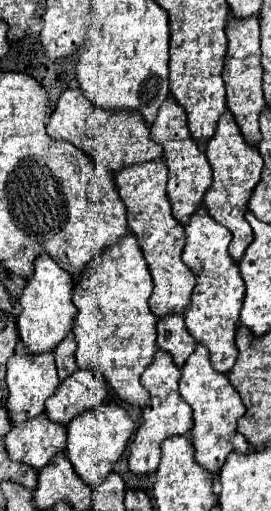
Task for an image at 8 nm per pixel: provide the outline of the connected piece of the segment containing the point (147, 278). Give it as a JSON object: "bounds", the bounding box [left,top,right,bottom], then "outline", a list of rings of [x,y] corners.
{"bounds":[72,234,156,408],"outline":[[[132,234],[122,242],[106,248],[92,266],[82,272],[72,296],[78,316],[74,320],[74,336],[78,342],[78,368],[100,370],[112,390],[130,406],[146,408],[148,392],[140,384],[144,368],[150,366],[156,346],[156,316],[150,312],[148,298],[152,294],[152,276],[142,250]]]}

